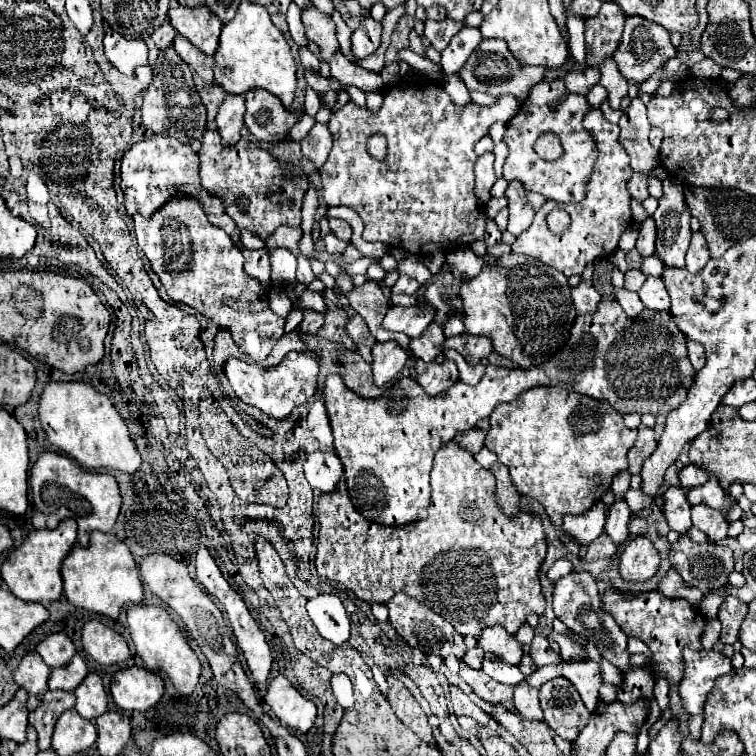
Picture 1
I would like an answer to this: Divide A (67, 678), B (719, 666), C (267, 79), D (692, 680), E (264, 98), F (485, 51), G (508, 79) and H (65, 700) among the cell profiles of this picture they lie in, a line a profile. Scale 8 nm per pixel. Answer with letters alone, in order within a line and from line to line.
A
B D
C
E
F G
H

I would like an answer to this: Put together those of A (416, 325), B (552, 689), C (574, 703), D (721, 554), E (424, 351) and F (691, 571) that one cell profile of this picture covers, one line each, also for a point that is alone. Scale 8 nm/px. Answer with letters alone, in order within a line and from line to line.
A
B C
D F
E

